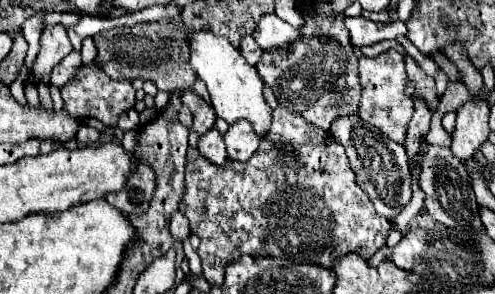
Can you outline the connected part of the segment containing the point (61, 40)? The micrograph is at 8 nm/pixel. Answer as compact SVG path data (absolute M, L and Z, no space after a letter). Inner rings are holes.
M62 24L46 26L40 38L40 54L34 64L34 82L44 80L48 82L50 70L72 52L72 44L68 40L66 28Z

